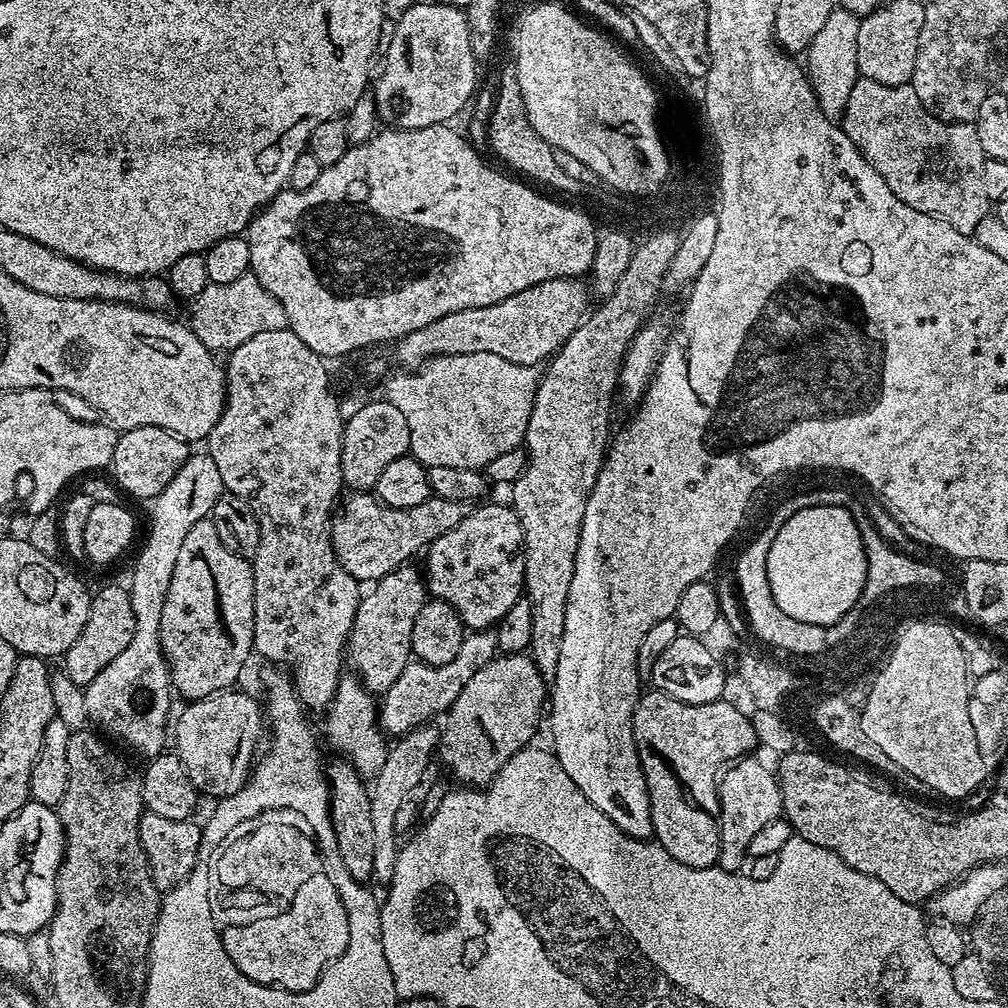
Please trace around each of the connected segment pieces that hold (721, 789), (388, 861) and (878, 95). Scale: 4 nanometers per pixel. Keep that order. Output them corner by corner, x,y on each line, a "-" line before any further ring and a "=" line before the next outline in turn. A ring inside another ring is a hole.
741,758
723,769
718,780
718,823
720,826
720,858
718,867
739,873
749,859
748,847
754,834
766,822
781,819
780,787
776,773
760,760
=
435,723
420,724
416,728
401,735
389,747
386,758
380,761
380,769
371,777
368,797
370,798
370,818
374,829
374,870
372,880
387,886
394,878
396,853
398,851
398,833
394,826
394,814
398,814
398,806
402,806
413,795
412,791
424,780
428,772
428,763
437,755
438,745
442,740
442,732
=
861,77
850,92
840,125
846,136
858,146
859,152
886,180
890,190
908,206
939,216
959,233
968,235
973,235
982,218
990,214
992,201
983,186
983,167
987,156
982,150
975,125
969,121
948,121
936,116
925,107
910,84
876,83
873,79

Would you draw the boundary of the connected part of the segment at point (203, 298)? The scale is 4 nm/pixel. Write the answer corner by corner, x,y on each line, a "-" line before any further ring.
251,271
237,281
209,283
206,289
202,290
202,294
189,303
188,308
190,308
189,328
214,354
227,354
263,331
288,327
288,318
282,304
262,286

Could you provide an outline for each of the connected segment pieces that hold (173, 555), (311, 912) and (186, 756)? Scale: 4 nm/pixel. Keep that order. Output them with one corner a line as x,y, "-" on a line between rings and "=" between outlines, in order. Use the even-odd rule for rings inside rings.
192,454
182,466
182,470
178,470
178,474
174,474
174,478
170,478
167,486
151,501
152,525
148,528
144,549
132,568
132,584
127,585
130,606
134,606
134,638
130,638
130,646
126,646
126,650
122,650
118,658
110,658
106,670
100,671
98,678
94,678
94,682
85,685
83,689
89,721
105,737
128,746
144,755
144,758
160,755
166,746
164,742
170,694
172,695
172,675
168,672
168,659
164,657
162,650
160,627
162,606
166,606
166,593
170,590
170,578
174,578
174,562
178,562
178,550
182,550
182,541
185,540
186,534
190,534
190,526
194,526
211,513
214,502
218,502
224,491
222,474
218,472
218,466
214,466
214,458
207,454
=
308,880
288,916
276,916
276,920
228,932
226,954
232,952
240,960
240,968
248,976
256,976
256,980
280,980
288,988
306,988
315,980
321,965
344,947
346,935
344,911
336,900
336,892
332,892
332,885
328,880
=
225,690
223,692
215,692
210,694
206,698
201,700
193,700
191,702
185,703
184,709
180,712
180,717
176,720
176,745
174,745
174,751
177,758
182,762
182,766
186,766
186,774
190,774
190,782
194,782
197,793
203,794
204,792
211,798
223,798
226,796
232,796
236,791
245,784
248,783
248,777
254,767
254,761
257,759
258,751
256,752
256,747
260,744
260,735
265,735
266,732
266,712
260,704
252,696
247,696
244,692
236,692
237,690

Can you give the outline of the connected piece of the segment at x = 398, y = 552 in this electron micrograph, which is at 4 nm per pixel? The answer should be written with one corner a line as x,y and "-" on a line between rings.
352,490
343,497
342,503
339,505
338,520
340,516
340,524
331,525
332,545
336,551
338,562
342,562
342,566
351,576
361,582
375,582
386,578
386,574
405,567
411,561
408,560
411,556
416,556
419,552
421,555
428,545
433,544
439,536
454,530
454,526
458,526
458,522
462,522
462,518
466,518
469,511
470,508
467,504
433,495
418,506
391,508
380,503
371,491

